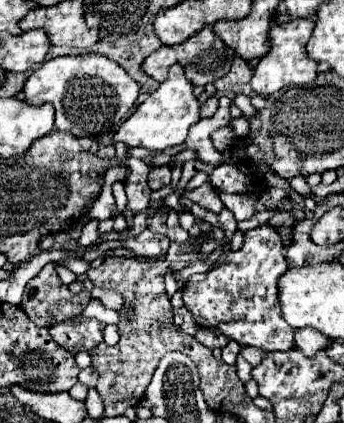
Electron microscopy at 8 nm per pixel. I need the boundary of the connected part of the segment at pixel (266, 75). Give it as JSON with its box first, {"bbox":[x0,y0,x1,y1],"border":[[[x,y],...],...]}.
{"bbox":[251,19,317,97],"border":[[[291,19],[287,23],[275,25],[271,29],[271,33],[269,33],[271,47],[269,47],[267,55],[259,59],[257,67],[253,69],[253,77],[251,77],[251,87],[257,95],[269,97],[283,87],[305,85],[317,77],[317,63],[313,59],[307,61],[307,55],[305,55],[305,43],[309,41],[313,27],[315,27],[315,23],[311,19]]]}

